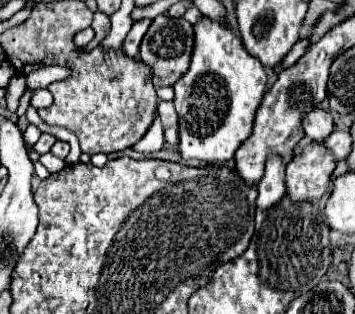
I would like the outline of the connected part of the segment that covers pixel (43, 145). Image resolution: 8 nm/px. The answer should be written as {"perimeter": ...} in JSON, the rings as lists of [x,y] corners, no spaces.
{"perimeter":[[[41,133],[39,141],[33,145],[33,149],[35,149],[37,153],[47,153],[53,143],[55,143],[55,137],[53,137],[51,133]]]}

